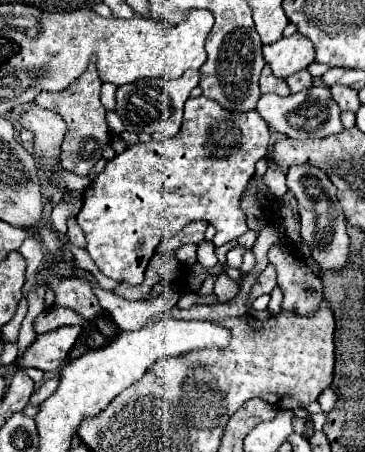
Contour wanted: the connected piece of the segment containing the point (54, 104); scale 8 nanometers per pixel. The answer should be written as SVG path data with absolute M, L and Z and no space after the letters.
M90 62L88 70L76 82L72 82L66 90L42 92L34 100L38 106L60 114L64 118L64 122L68 124L68 132L62 142L62 166L78 176L86 176L94 168L94 164L102 158L104 146L108 146L108 142L110 142L106 108L100 102L100 86L102 86L102 80L98 78L94 62Z

